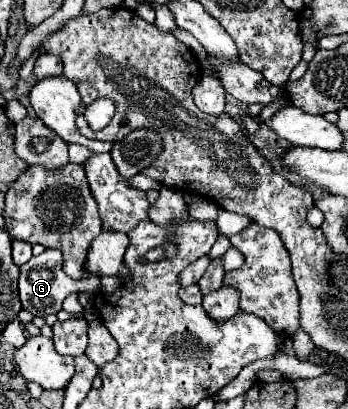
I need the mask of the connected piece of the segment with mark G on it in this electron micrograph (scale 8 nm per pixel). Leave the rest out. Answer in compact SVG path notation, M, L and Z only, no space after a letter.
M45 250L39 256L33 256L29 262L21 266L21 276L19 276L19 298L23 304L23 310L29 310L33 316L49 316L57 314L61 310L63 300L71 292L87 292L93 296L101 288L101 278L81 278L73 280L63 272L63 262L59 250Z

